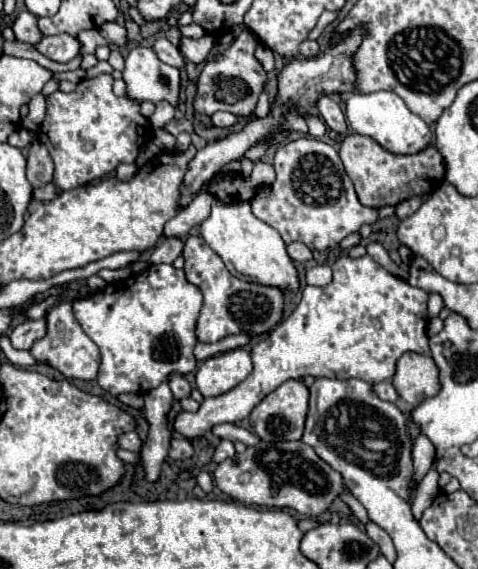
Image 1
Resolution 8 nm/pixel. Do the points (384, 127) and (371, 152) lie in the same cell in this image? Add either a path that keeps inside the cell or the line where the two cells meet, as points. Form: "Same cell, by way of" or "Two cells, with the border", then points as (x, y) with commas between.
Two cells, with the border (352, 132), (360, 134), (360, 136), (372, 138), (382, 148), (397, 155), (417, 154), (425, 150), (429, 145), (434, 144)

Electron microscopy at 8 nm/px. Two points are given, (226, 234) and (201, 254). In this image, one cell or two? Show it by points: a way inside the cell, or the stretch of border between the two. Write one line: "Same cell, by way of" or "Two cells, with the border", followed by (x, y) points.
Two cells, with the border (200, 235), (206, 241), (206, 244), (220, 256), (226, 268), (235, 277), (241, 277), (245, 281), (255, 282), (256, 284), (275, 286), (283, 291)

